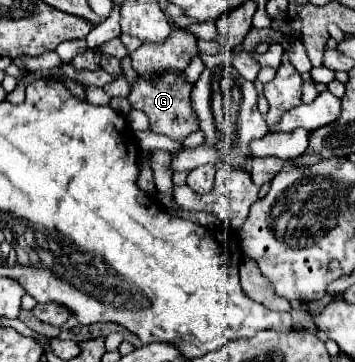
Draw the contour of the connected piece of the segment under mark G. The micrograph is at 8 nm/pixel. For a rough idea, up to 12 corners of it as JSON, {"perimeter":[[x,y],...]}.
{"perimeter":[[152,74],[130,86],[128,102],[150,130],[184,140],[200,130],[192,84]]}

